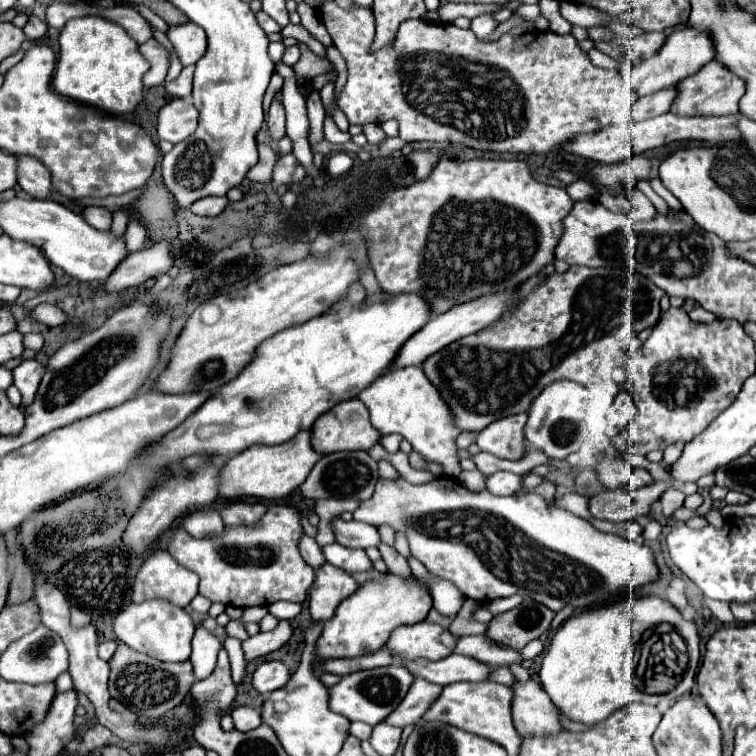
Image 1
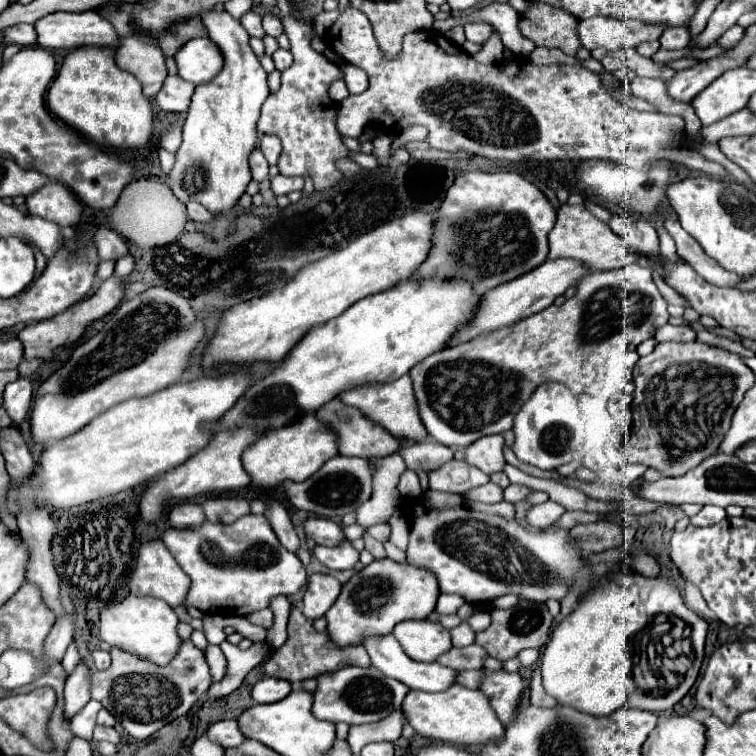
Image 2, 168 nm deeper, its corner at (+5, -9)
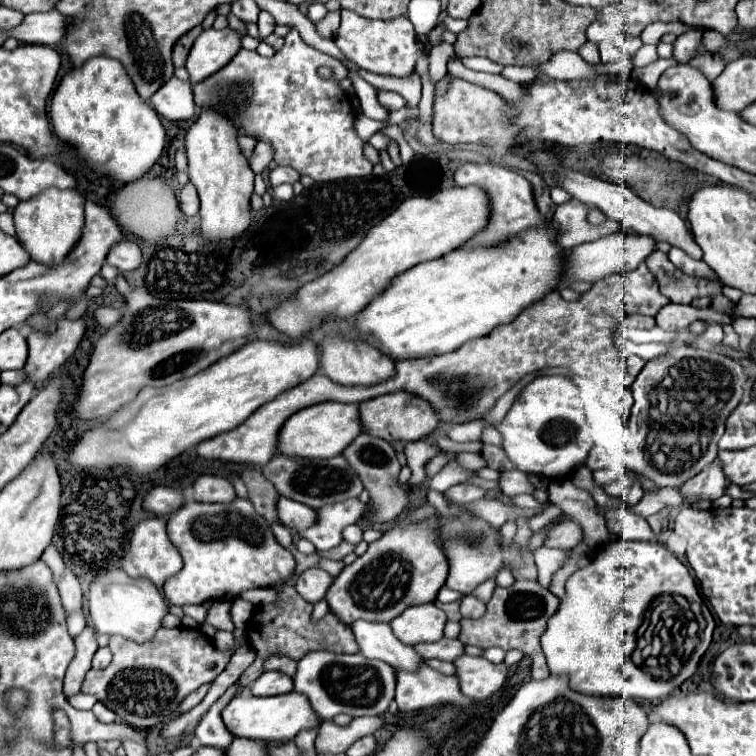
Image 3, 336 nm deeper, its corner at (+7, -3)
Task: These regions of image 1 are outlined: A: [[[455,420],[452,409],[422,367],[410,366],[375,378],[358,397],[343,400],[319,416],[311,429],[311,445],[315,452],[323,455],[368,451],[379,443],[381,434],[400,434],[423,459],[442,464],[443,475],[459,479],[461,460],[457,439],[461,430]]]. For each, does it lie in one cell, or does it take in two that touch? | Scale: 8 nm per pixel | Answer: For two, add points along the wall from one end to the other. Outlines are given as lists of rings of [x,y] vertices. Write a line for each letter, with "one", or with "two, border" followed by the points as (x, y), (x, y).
A: two, border (357, 398), (367, 409), (369, 421), (381, 433)

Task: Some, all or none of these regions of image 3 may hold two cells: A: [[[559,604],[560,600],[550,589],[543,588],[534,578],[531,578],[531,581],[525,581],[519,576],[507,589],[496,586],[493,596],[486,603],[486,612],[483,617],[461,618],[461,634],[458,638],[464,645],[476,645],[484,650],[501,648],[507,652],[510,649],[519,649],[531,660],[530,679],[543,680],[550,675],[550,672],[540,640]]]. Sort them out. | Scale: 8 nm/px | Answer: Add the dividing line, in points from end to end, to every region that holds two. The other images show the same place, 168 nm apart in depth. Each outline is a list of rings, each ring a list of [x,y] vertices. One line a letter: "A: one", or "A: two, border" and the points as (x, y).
A: one

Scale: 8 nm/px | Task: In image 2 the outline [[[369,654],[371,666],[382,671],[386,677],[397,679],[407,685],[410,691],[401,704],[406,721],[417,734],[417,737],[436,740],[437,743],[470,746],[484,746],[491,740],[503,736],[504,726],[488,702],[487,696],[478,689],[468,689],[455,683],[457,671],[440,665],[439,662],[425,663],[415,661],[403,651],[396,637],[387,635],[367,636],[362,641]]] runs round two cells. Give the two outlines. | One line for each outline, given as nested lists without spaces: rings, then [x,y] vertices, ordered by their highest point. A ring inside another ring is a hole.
[[[389,633],[387,635],[367,636],[362,641],[363,647],[369,654],[371,666],[382,671],[386,677],[397,679],[400,683],[407,685],[410,690],[419,690],[427,692],[441,692],[446,691],[448,687],[455,684],[455,677],[457,671],[440,665],[439,662],[425,663],[422,661],[415,661],[408,657],[407,653],[403,651],[396,637]]]
[[[458,683],[441,692],[410,690],[400,708],[406,715],[406,721],[415,729],[417,737],[436,740],[437,743],[472,748],[477,745],[476,748],[479,748],[500,738],[504,733],[504,726],[497,718],[487,696],[478,689],[468,689]]]

